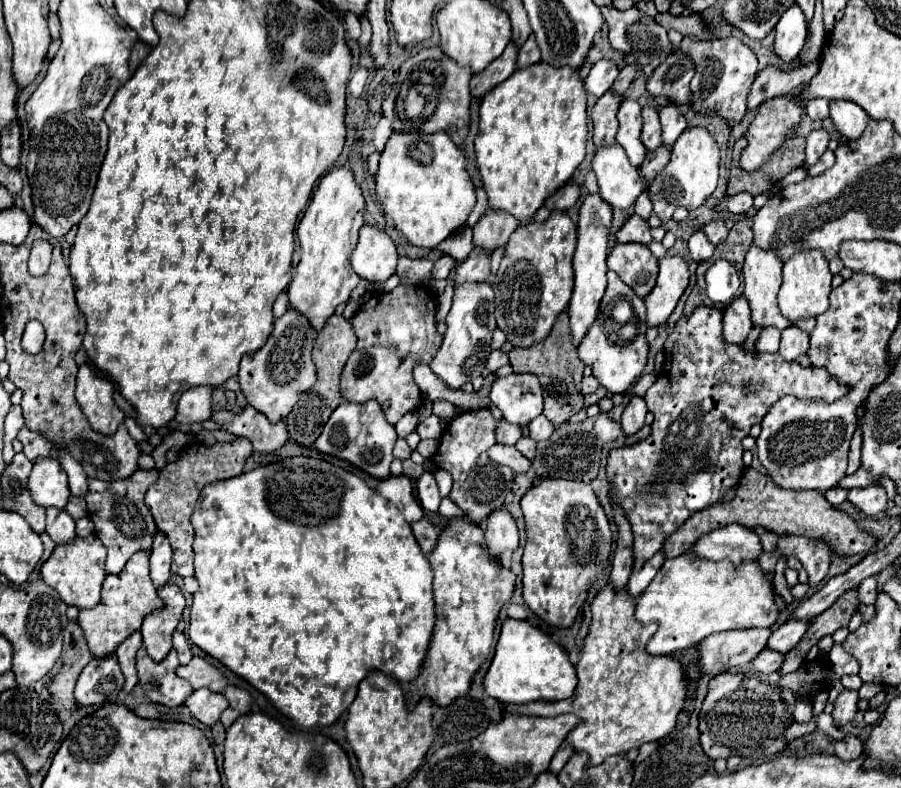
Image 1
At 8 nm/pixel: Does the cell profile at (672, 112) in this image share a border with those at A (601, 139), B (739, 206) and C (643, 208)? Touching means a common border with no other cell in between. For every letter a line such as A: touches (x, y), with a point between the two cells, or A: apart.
A: apart
B: apart
C: apart

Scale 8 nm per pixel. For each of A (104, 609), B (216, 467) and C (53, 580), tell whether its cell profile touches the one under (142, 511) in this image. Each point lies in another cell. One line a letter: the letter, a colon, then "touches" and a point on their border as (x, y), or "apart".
A: touches (127, 561)
B: touches (147, 505)
C: touches (104, 549)

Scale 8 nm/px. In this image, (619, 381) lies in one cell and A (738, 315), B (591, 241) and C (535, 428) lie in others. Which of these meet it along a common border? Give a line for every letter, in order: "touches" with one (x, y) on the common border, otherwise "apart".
A: apart
B: touches (588, 328)
C: apart

